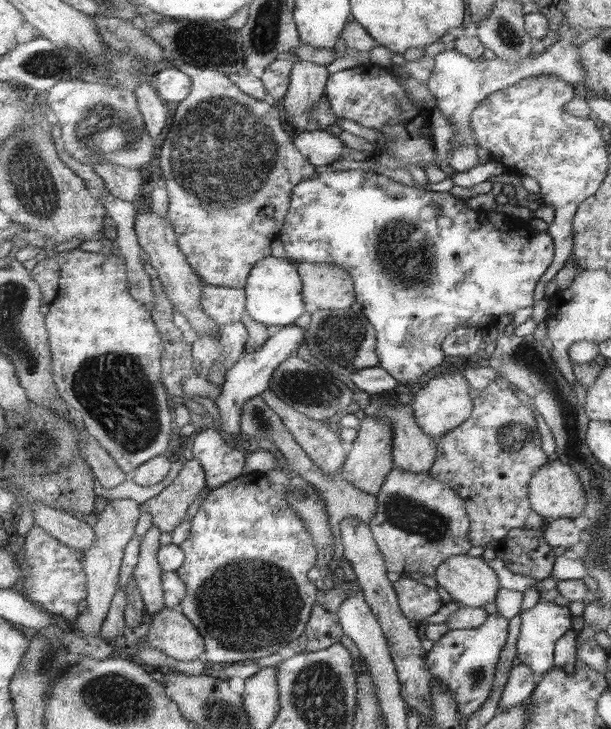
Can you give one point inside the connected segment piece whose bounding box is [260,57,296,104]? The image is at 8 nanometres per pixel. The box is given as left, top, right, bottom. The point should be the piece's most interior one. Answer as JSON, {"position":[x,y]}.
{"position":[276,77]}

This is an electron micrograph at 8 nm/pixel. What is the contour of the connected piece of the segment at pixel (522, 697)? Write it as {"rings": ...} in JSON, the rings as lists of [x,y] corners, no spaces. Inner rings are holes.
{"rings":[[[525,664],[515,666],[511,670],[510,678],[505,686],[500,703],[501,708],[508,711],[532,698],[541,677]]]}

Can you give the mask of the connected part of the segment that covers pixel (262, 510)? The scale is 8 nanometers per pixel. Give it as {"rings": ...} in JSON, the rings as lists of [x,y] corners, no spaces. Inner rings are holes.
{"rings":[[[253,472],[253,474],[241,475],[231,482],[227,482],[223,486],[217,489],[212,489],[211,494],[200,503],[200,508],[192,518],[192,533],[189,540],[186,540],[181,544],[181,548],[186,554],[186,559],[179,569],[177,574],[183,578],[183,582],[187,584],[187,596],[181,601],[181,612],[185,613],[185,616],[189,620],[193,621],[193,624],[200,630],[200,634],[204,637],[206,653],[208,658],[208,664],[221,664],[221,663],[244,663],[251,661],[259,661],[261,658],[272,656],[272,654],[278,654],[279,650],[284,646],[290,646],[295,639],[299,639],[306,630],[310,617],[312,616],[313,607],[317,603],[317,594],[319,594],[319,588],[311,582],[309,578],[309,570],[313,570],[317,566],[317,546],[315,546],[315,540],[309,532],[309,528],[305,526],[303,518],[291,508],[289,500],[287,500],[287,486],[282,484],[271,484],[263,472]],[[243,564],[255,564],[253,568],[245,568],[249,572],[249,578],[245,576],[243,578]]]}

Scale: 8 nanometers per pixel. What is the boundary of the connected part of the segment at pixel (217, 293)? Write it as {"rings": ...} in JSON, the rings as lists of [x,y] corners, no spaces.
{"rings":[[[204,284],[201,305],[209,313],[219,330],[221,327],[241,319],[246,312],[247,294],[244,289]]]}

